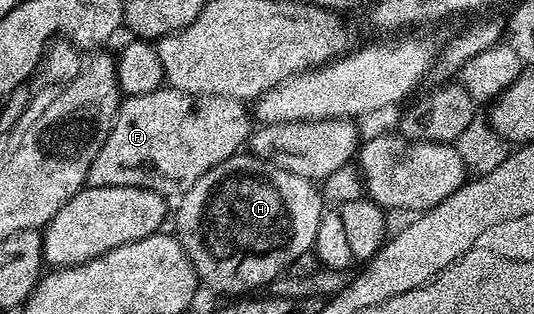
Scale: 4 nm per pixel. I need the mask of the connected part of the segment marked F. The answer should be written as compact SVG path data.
M170 88L124 97L117 120L89 168L87 186L136 186L164 196L182 196L205 172L248 145L253 118L243 106L238 98L196 97Z

